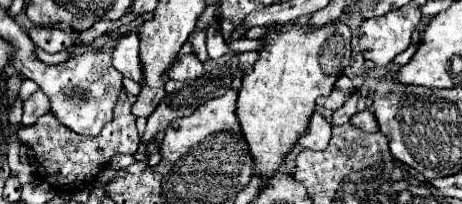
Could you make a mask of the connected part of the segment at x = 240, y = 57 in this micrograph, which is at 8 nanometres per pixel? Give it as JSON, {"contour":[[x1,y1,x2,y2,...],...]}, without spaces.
{"contour":[[241,52,241,54,233,54,221,68,207,70,201,78,197,78,197,80,193,80,193,82,173,82,173,80,169,80,167,86,165,86,165,98,161,100,161,104,157,106,157,110,147,118,145,142,149,142,157,132,165,130,171,120,193,114,193,112,195,112,203,102,207,102,209,98,217,98,217,96,225,94,229,88,239,90,245,74,249,74,249,70,253,70,253,64,255,64,255,62,257,62,257,52]]}

